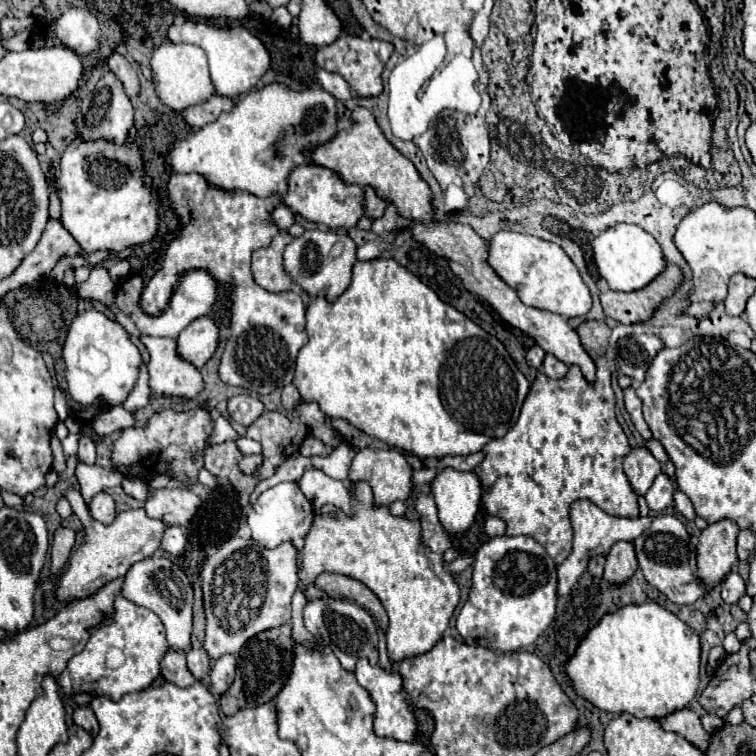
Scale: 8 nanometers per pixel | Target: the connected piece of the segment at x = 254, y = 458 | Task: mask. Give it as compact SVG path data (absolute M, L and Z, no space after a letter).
M245 454L245 456L239 460L239 470L241 470L243 474L255 472L255 468L259 468L259 454Z

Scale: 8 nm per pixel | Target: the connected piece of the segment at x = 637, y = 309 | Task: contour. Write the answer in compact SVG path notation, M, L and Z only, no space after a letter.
M667 264L667 268L647 286L635 292L615 292L607 290L601 294L603 310L609 318L633 326L649 320L653 312L669 300L681 286L683 272L677 264Z

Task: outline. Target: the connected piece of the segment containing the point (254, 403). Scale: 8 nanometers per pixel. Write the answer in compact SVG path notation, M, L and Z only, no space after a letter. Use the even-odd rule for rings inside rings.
M237 394L237 396L229 398L229 408L227 410L229 410L229 416L235 422L239 422L243 426L249 426L249 424L253 424L261 416L265 406L263 406L263 402L259 398Z

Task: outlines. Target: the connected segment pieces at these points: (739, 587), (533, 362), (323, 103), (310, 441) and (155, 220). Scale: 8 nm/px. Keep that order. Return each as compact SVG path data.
M731 572L731 574L721 582L721 586L723 586L721 598L723 598L727 604L735 604L735 602L741 598L741 594L745 592L745 582L743 582L743 578L741 578L737 572Z
M541 346L529 348L529 352L527 352L527 364L529 364L529 366L533 366L533 368L539 370L541 364L543 364L543 358L545 358L545 352L543 352Z
M267 84L245 94L235 108L223 112L219 120L175 142L169 158L173 172L201 174L211 186L225 192L243 190L259 198L283 198L287 194L287 176L291 168L311 164L307 152L319 144L327 144L337 132L337 100L329 92L323 92L319 84L303 92L291 90L287 84Z
M307 436L301 444L301 450L299 450L303 456L311 458L311 456L327 456L331 454L331 448L327 448L319 438L313 438L313 436Z
M75 138L61 156L59 172L59 198L61 198L61 224L81 244L83 252L113 250L119 252L127 246L137 246L153 240L159 230L159 196L157 188L145 180L143 156L135 142L115 144L111 140L83 140Z

